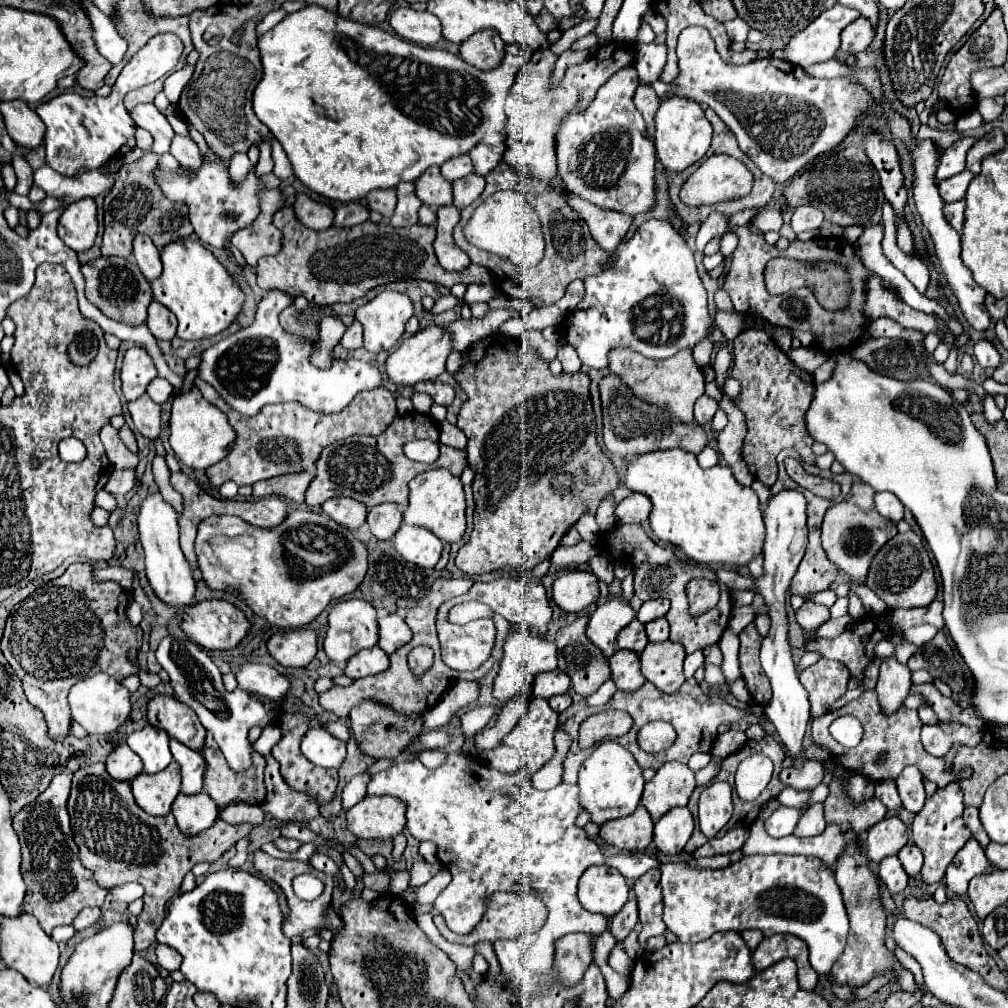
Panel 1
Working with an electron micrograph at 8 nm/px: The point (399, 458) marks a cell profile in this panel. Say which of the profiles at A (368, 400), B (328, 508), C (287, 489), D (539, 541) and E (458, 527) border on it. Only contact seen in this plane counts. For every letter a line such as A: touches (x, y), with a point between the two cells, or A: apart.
A: touches (351, 436)
B: touches (346, 496)
C: touches (307, 488)
D: touches (467, 457)
E: touches (426, 471)

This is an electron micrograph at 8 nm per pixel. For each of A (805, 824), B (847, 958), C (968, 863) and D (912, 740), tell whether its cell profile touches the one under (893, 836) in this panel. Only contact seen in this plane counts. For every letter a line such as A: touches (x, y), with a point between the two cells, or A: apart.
A: apart
B: touches (867, 855)
C: apart
D: apart

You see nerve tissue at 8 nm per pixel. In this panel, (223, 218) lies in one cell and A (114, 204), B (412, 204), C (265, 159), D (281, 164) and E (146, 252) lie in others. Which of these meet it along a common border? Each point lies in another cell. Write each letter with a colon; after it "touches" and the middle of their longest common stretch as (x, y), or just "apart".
A: touches (173, 200)
B: apart
C: touches (261, 175)
D: touches (277, 176)
E: apart

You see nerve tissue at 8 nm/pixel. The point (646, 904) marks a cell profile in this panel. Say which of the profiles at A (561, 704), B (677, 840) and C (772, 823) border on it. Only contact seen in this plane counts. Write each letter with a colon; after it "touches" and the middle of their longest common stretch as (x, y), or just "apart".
A: apart
B: apart
C: apart

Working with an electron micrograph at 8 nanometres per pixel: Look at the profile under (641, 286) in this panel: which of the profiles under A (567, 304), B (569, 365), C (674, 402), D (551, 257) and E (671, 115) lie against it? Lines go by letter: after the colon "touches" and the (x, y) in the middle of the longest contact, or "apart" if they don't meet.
A: touches (580, 299)
B: touches (574, 350)
C: touches (643, 354)
D: touches (602, 271)
E: apart

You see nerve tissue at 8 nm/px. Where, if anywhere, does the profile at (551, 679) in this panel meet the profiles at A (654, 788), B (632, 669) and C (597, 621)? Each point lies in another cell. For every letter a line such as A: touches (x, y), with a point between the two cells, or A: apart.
A: apart
B: apart
C: apart

